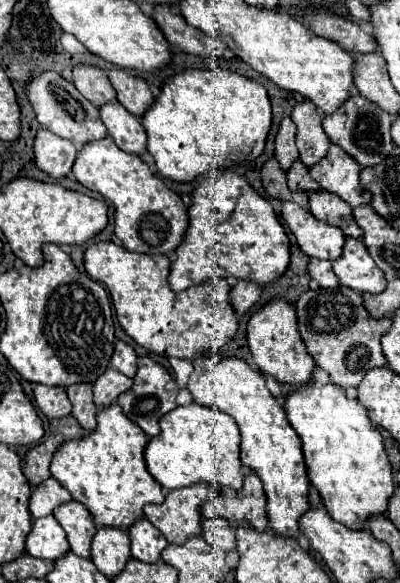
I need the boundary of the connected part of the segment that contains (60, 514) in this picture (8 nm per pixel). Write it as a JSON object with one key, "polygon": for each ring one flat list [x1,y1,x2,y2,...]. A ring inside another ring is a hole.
{"polygon":[[70,501,68,505,60,505,60,509,56,509,54,517,66,531,70,551,76,553,78,557,90,559,90,543,96,533,96,525,94,525,90,513,84,509,84,505]]}

